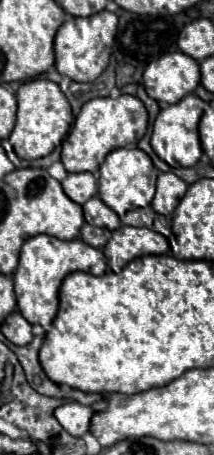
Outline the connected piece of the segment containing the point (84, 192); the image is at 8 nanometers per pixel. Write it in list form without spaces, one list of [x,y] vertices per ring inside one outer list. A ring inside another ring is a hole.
[[[68,173],[62,181],[64,193],[78,205],[96,195],[96,177],[92,173]]]

